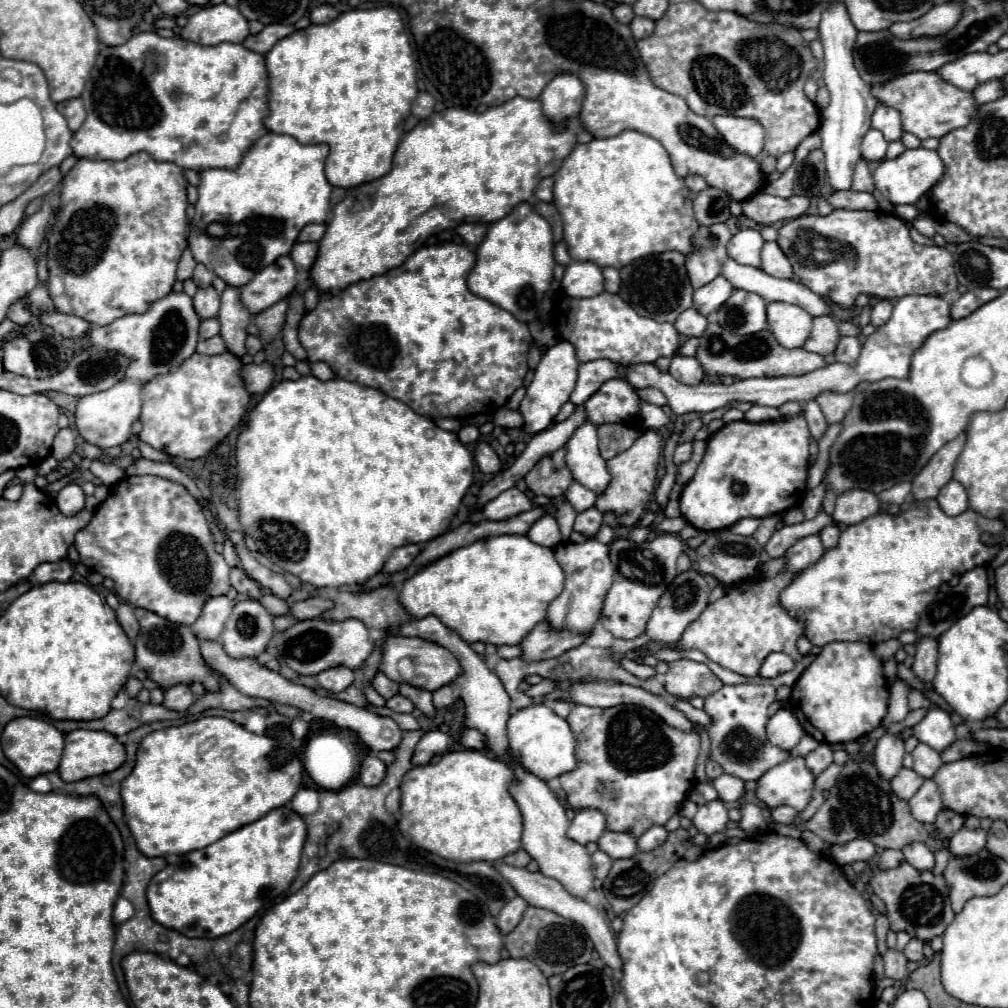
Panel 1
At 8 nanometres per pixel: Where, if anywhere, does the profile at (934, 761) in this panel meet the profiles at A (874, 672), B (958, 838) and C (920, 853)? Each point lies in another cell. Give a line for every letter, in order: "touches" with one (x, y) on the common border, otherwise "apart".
A: apart
B: apart
C: apart

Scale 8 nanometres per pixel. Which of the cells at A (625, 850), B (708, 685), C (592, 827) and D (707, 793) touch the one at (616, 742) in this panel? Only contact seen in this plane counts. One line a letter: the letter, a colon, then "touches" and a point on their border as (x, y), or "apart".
A: touches (623, 832)
B: apart
C: touches (599, 812)
D: touches (690, 790)

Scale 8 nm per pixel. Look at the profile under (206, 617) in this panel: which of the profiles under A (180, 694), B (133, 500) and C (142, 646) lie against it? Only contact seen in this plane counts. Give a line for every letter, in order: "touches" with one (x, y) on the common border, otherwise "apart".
A: apart
B: touches (204, 604)
C: touches (193, 632)

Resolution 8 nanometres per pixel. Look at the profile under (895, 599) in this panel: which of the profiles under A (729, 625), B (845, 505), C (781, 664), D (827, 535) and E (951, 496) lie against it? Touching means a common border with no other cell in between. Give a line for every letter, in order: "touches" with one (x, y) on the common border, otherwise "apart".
A: touches (787, 610)
B: touches (863, 520)
C: apart
D: touches (837, 543)
E: touches (946, 512)

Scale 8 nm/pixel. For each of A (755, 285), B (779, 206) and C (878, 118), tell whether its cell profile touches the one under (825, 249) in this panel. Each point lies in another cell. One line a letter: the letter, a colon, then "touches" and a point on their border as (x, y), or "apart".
A: touches (811, 289)
B: touches (792, 218)
C: apart

